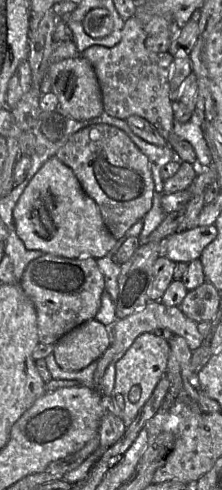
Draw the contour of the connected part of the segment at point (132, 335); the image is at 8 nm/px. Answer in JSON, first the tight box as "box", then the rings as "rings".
{"box":[98,301,204,399],"rings":[[[150,301],[143,308],[133,314],[117,319],[115,323],[109,327],[112,336],[112,346],[114,348],[114,357],[110,362],[107,370],[100,382],[98,391],[106,399],[111,396],[115,384],[115,365],[116,362],[126,353],[133,344],[135,339],[148,332],[153,332],[156,329],[169,329],[174,335],[183,337],[191,351],[196,350],[203,342],[204,337],[199,333],[196,322],[189,319],[177,306],[165,306],[160,301]]]}

